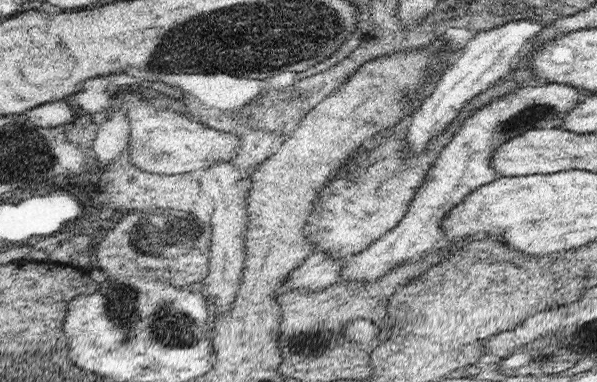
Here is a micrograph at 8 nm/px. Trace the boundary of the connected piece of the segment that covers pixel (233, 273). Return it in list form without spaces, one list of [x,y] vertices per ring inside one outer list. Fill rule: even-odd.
[[[224,162],[206,170],[206,174],[200,176],[200,190],[206,192],[212,200],[210,262],[208,262],[208,276],[202,280],[204,284],[202,294],[206,296],[210,308],[220,308],[220,310],[232,310],[232,302],[240,288],[242,266],[246,260],[244,232],[248,226],[248,214],[246,214],[246,202],[240,196],[240,190],[236,186],[238,180],[242,180],[238,174],[238,168],[234,164],[224,164]]]

